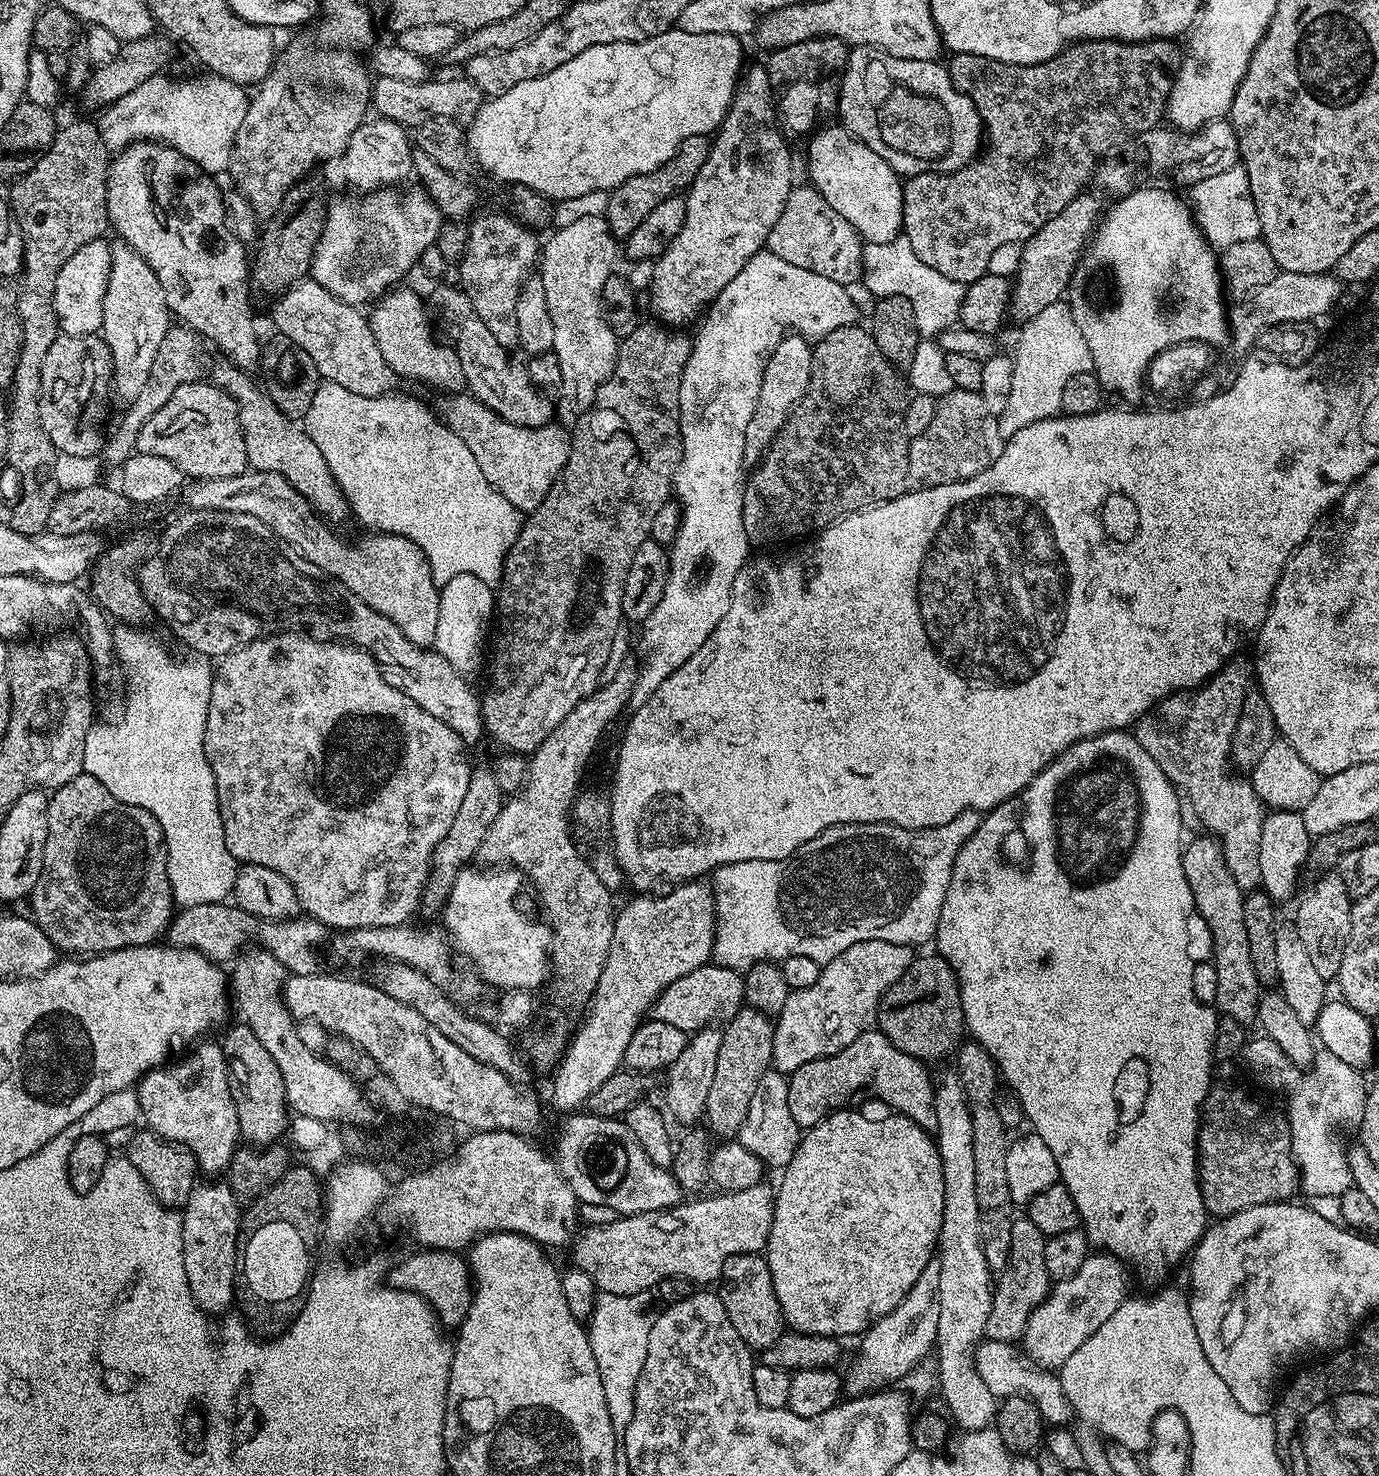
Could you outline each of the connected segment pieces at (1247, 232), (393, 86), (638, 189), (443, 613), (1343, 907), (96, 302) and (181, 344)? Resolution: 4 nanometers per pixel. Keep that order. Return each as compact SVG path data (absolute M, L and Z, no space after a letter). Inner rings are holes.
M1243 164L1231 166L1230 170L1191 185L1190 207L1208 243L1220 250L1234 246L1234 242L1250 242L1261 239L1258 210L1250 194L1250 178Z
M376 76L370 88L370 104L377 117L398 122L404 128L415 130L424 124L440 122L460 122L475 116L482 103L482 93L474 82L461 80L435 80L408 82L401 79Z
M708 136L686 138L686 142L682 142L682 146L678 146L676 153L665 164L658 166L658 170L650 170L646 174L626 178L626 182L611 189L606 219L613 236L626 238L634 230L638 230L638 226L642 226L642 218L646 218L646 214L650 214L650 210L654 210L658 202L688 189L698 170L706 162L709 147Z
M458 574L440 588L438 602L438 630L434 650L454 666L454 670L465 674L481 671L486 660L484 639L490 636L490 621L494 616L496 598L493 585L482 582L474 574Z
M1328 870L1321 876L1324 877L1304 897L1299 897L1301 900L1296 908L1294 926L1298 930L1298 938L1302 938L1302 946L1306 946L1306 954L1314 965L1318 978L1332 982L1340 975L1342 954L1350 938L1354 900L1349 896L1346 882L1342 882L1339 871Z
M105 239L88 242L75 251L58 272L54 306L61 333L67 336L95 335L103 329L106 286L109 284L111 245Z
M187 326L169 327L166 338L162 338L162 346L158 346L158 354L154 354L154 363L150 366L150 375L146 377L146 386L142 386L138 398L134 398L125 408L124 417L120 420L120 425L112 432L112 437L105 439L102 444L102 457L108 464L119 466L126 462L136 451L136 439L154 414L170 402L170 394L178 390L178 386L183 384L195 384L205 375L206 364L204 368L204 348L201 337L197 336L191 328ZM180 327L180 328L176 328Z

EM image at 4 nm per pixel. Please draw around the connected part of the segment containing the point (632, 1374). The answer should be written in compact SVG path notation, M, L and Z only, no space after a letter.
M600 1292L592 1315L586 1321L590 1350L598 1362L602 1391L606 1394L606 1410L610 1410L612 1429L623 1434L634 1412L634 1390L642 1362L646 1362L646 1346L650 1342L653 1317L648 1316L647 1295L623 1296Z

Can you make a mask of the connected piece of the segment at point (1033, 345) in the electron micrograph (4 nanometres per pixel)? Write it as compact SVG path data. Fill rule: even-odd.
M1061 300L1051 303L1033 320L1021 328L1018 352L1014 354L1013 385L1002 414L997 417L999 434L1004 439L1012 437L1025 426L1061 413L1063 387L1074 374L1093 371L1092 355L1082 332L1073 318L1071 305Z

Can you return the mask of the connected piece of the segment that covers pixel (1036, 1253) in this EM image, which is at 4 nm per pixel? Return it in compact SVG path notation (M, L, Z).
M1027 1218L1013 1219L1010 1230L1010 1258L1006 1271L999 1275L992 1293L992 1305L986 1322L987 1339L1019 1341L1023 1337L1030 1314L1047 1298L1050 1277L1044 1257L1045 1239L1042 1230L1038 1230L1034 1222Z

